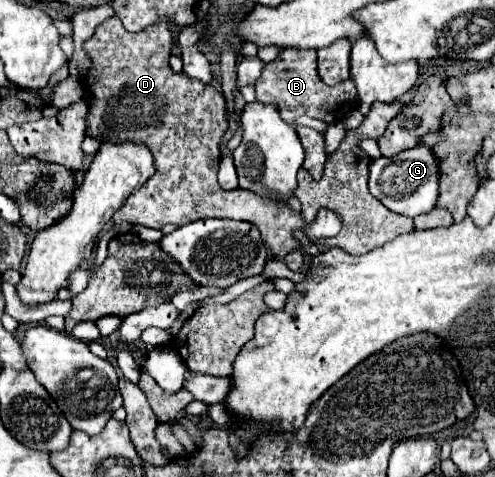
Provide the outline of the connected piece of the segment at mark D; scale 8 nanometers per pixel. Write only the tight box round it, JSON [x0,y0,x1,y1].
[82,16,342,260]

